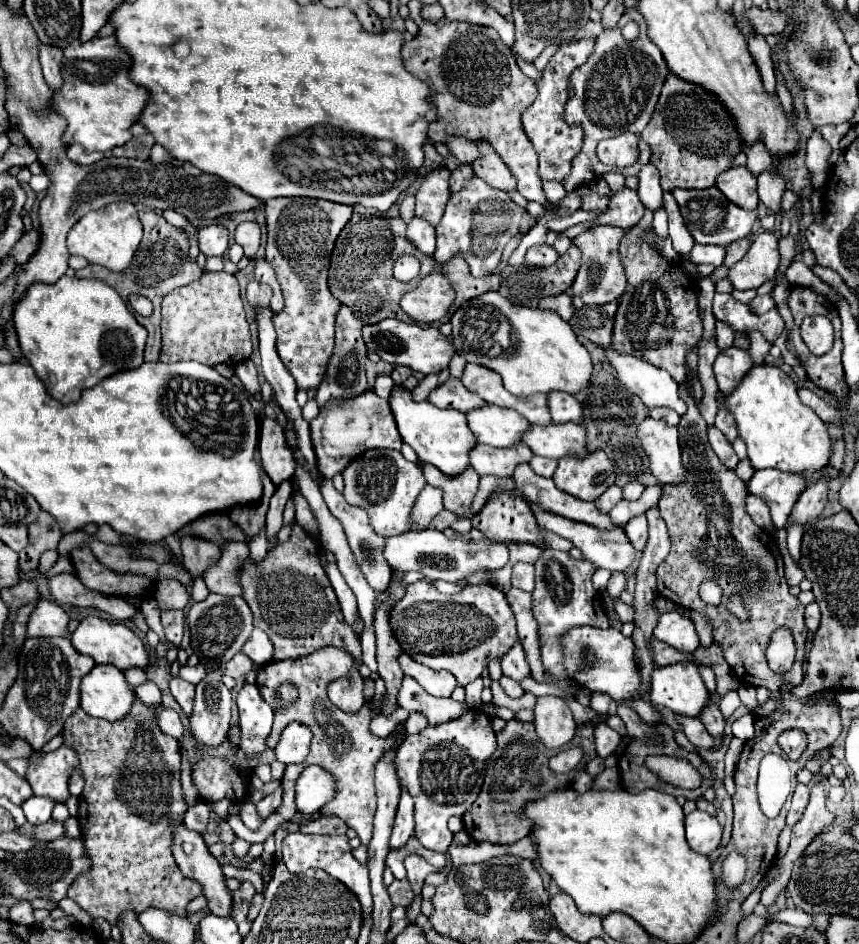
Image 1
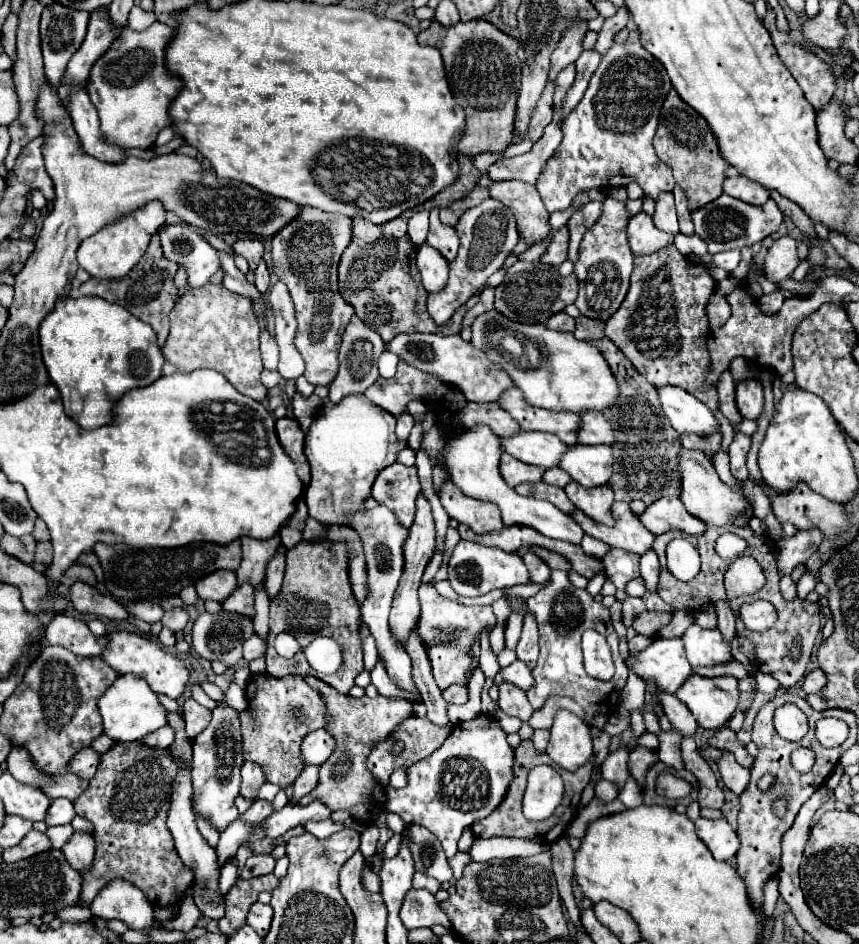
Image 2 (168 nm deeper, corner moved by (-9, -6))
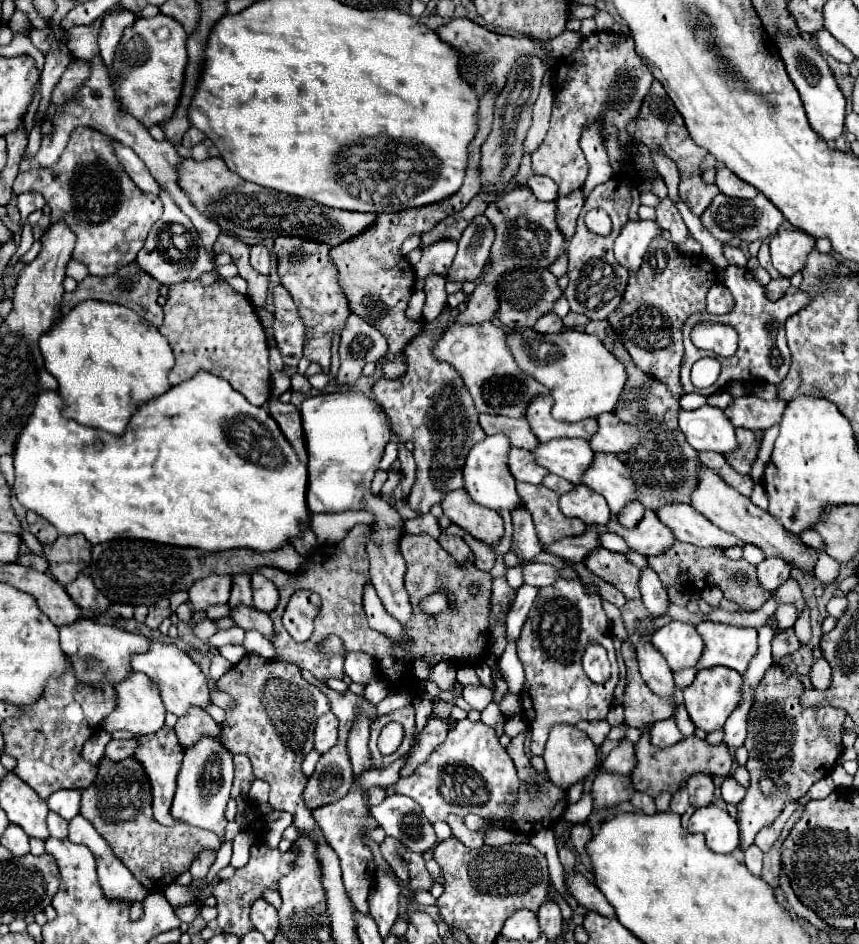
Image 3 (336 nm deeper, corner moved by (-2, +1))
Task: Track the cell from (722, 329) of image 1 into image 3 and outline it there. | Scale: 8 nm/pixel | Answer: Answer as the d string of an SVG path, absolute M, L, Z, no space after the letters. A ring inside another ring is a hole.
M717 392L717 394L713 394L713 396L707 398L707 404L709 406L721 408L721 410L725 410L727 404L731 404L731 402L733 402L733 396L731 394L723 394L723 392Z

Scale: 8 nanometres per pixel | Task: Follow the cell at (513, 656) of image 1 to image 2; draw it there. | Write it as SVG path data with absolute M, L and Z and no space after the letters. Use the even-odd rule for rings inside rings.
M526 615L524 619L524 629L516 647L516 655L520 661L524 661L528 665L528 669L536 667L538 661L538 627L534 621L534 615Z

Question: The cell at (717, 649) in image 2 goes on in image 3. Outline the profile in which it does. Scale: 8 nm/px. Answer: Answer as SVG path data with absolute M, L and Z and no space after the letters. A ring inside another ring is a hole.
M721 622L697 624L703 636L705 650L697 668L727 666L743 674L751 658L757 654L757 630L743 626L729 626Z

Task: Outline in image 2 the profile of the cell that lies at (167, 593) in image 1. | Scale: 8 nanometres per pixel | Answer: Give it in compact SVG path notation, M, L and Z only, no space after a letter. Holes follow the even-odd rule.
M174 607L174 609L166 611L164 617L162 617L162 625L168 627L168 629L172 629L174 633L182 631L188 621L190 621L190 615L188 615L186 607Z

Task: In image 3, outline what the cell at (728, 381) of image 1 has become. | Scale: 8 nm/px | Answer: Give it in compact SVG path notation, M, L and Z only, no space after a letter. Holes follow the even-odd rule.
M741 396L735 398L729 408L725 408L725 416L733 422L735 428L761 430L775 426L781 422L781 416L787 408L783 400L761 400L757 396Z

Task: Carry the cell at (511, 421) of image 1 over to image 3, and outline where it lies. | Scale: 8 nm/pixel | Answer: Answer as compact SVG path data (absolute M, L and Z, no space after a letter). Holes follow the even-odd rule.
M559 438L545 442L533 454L539 464L543 464L551 474L563 476L575 486L581 484L583 474L591 468L595 460L595 452L591 450L589 442L579 438Z

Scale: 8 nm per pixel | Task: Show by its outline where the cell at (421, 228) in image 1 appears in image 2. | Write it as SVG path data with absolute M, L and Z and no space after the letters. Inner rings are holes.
M422 243L416 253L416 263L426 291L438 291L438 287L446 285L448 261L434 247L430 247L428 243Z

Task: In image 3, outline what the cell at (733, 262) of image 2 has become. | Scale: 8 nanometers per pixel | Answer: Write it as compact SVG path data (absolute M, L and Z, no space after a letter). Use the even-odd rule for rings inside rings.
M725 246L725 248L723 248L723 254L725 254L729 266L741 266L741 268L747 266L747 258L743 256L743 252L741 252L739 248L729 248L729 246Z

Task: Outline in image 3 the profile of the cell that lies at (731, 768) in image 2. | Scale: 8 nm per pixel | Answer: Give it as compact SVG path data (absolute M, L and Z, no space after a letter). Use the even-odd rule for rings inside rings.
M725 778L723 786L721 786L721 796L723 796L725 804L729 804L729 806L737 806L739 800L745 798L745 788L739 786L733 778Z

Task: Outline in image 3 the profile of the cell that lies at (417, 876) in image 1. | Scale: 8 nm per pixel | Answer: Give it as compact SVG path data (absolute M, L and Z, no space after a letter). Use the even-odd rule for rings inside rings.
M393 794L393 796L387 796L379 806L373 806L371 808L371 816L383 826L385 834L387 836L393 836L397 838L403 846L407 846L411 852L429 852L435 848L437 844L437 836L433 832L433 826L427 822L427 818L423 816L419 804L415 800L411 800L409 796L403 796L403 794Z

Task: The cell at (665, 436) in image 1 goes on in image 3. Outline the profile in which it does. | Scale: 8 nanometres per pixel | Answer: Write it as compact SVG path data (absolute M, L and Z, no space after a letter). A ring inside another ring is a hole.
M701 466L699 468L699 476L701 476L701 482L699 482L699 486L695 488L695 492L691 496L691 506L697 512L701 512L703 516L707 516L721 530L725 530L729 534L735 534L745 544L753 544L753 546L761 548L767 558L769 556L779 556L787 564L791 564L793 568L799 568L803 572L813 574L815 562L817 562L817 552L813 548L805 546L801 542L801 538L791 536L777 518L773 518L769 512L757 508L749 498L741 496L737 490L733 490L729 484L725 484L721 480L721 476L717 476L713 470Z

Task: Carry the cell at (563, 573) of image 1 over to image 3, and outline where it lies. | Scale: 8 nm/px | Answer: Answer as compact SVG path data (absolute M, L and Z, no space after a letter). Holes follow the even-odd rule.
M561 578L553 586L541 588L535 602L537 604L533 604L531 614L529 614L527 622L523 624L521 638L517 642L517 656L525 670L525 684L523 684L521 700L523 700L523 716L527 718L529 726L531 726L531 754L543 756L549 730L555 724L577 724L579 720L603 720L607 716L607 712L613 704L613 690L619 680L619 666L617 666L617 656L615 656L611 632L609 632L609 622L607 622L607 616L601 606L601 598L597 594L587 594L579 580ZM589 642L601 644L609 654L611 678L603 684L591 682L581 666L581 658L583 658L585 646Z

